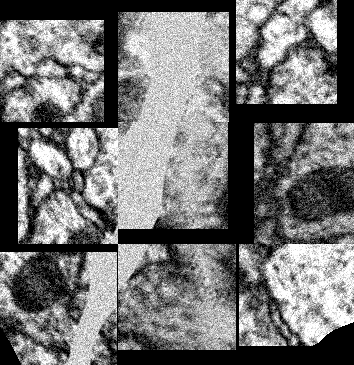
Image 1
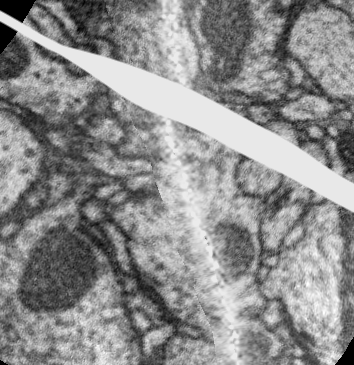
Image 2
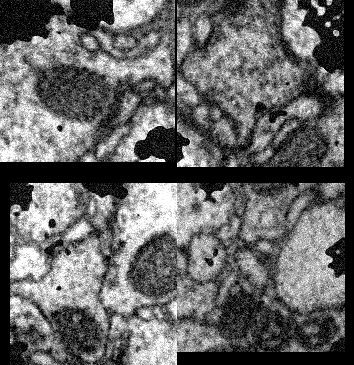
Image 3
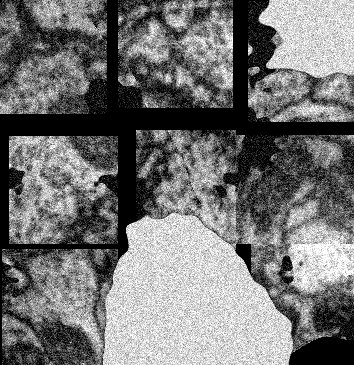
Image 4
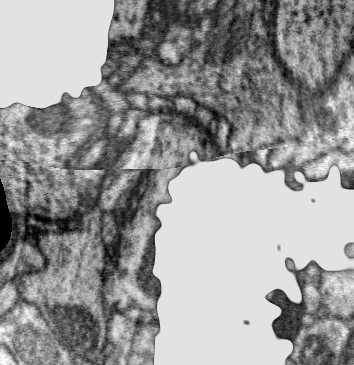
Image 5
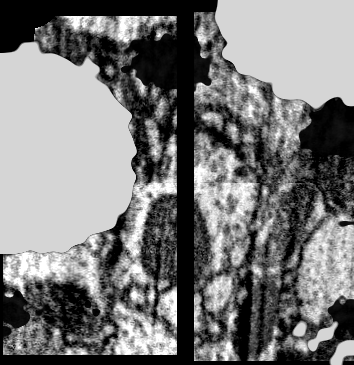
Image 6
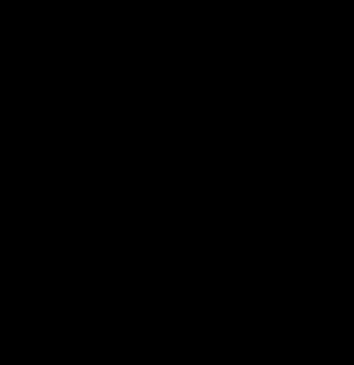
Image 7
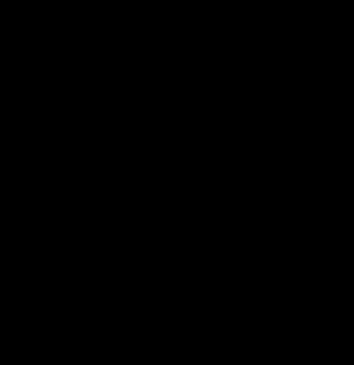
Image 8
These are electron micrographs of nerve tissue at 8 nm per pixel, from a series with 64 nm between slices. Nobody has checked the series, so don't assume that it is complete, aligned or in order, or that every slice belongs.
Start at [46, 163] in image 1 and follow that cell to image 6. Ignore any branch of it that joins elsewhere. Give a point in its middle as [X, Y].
[287, 310]

